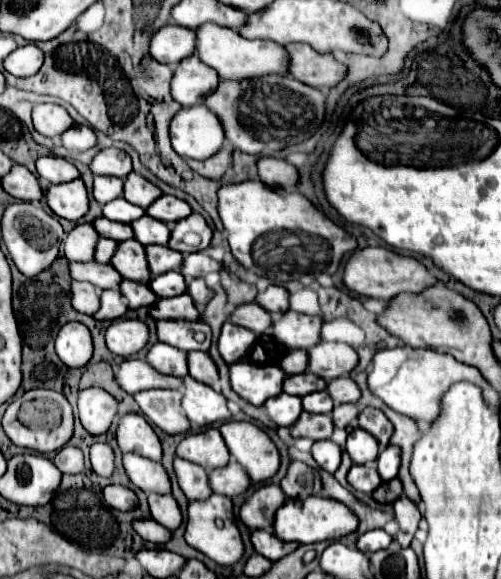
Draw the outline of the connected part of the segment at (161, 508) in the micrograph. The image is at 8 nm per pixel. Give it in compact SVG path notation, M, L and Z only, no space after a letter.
M151 493L149 495L149 507L151 507L153 519L159 521L161 525L165 525L171 531L175 531L183 523L181 509L179 509L179 505L177 505L177 501L175 501L173 495Z

